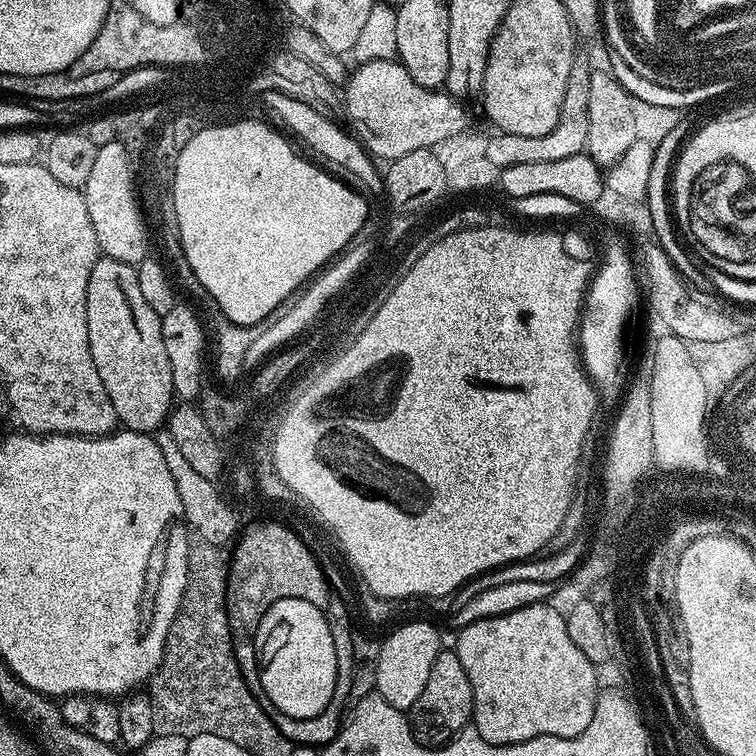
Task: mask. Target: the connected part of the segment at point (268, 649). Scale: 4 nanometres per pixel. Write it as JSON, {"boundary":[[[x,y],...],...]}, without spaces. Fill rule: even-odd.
{"boundary":[[[282,598],[266,610],[265,617],[257,628],[255,644],[259,660],[260,684],[264,691],[263,699],[267,703],[268,701],[272,703],[282,715],[289,716],[292,720],[315,721],[316,716],[326,710],[334,694],[336,681],[338,647],[331,637],[325,609],[312,605],[302,598]]]}

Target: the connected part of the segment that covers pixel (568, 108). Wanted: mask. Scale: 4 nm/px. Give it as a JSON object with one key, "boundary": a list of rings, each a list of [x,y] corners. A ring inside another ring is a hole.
{"boundary":[[[583,58],[572,61],[570,78],[566,82],[566,98],[562,102],[562,110],[554,130],[550,134],[542,134],[538,138],[514,137],[508,132],[500,132],[492,136],[486,146],[483,159],[493,164],[496,168],[509,168],[522,166],[525,162],[558,162],[558,158],[579,156],[587,149],[588,135],[590,134],[590,78],[593,69]],[[512,144],[516,144],[512,148]]]}

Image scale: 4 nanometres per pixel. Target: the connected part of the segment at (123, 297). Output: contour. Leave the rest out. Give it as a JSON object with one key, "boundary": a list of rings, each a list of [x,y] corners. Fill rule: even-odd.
{"boundary":[[[107,258],[97,260],[90,270],[90,282],[86,282],[86,330],[92,361],[102,386],[106,386],[106,394],[110,394],[110,406],[114,406],[117,421],[130,432],[152,434],[163,429],[174,407],[170,358],[166,358],[166,346],[162,343],[160,315],[150,310],[146,298],[142,298],[133,265]]]}

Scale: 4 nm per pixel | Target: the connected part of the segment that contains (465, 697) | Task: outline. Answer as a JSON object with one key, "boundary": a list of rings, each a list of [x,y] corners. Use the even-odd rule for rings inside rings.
{"boundary":[[[440,651],[434,658],[434,667],[430,670],[430,679],[418,697],[418,702],[410,710],[412,733],[425,746],[443,746],[456,735],[469,727],[472,719],[472,691],[470,678],[466,678],[466,670],[462,670],[462,662],[458,662],[455,651]]]}

